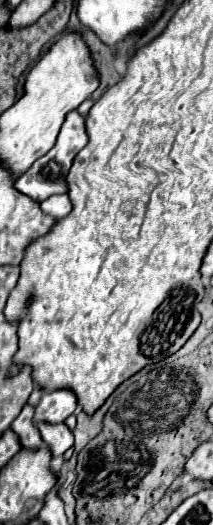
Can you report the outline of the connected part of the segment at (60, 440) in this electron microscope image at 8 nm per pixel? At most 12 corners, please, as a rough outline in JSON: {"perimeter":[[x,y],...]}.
{"perimeter":[[38,424],[52,458],[74,444],[66,424]]}

